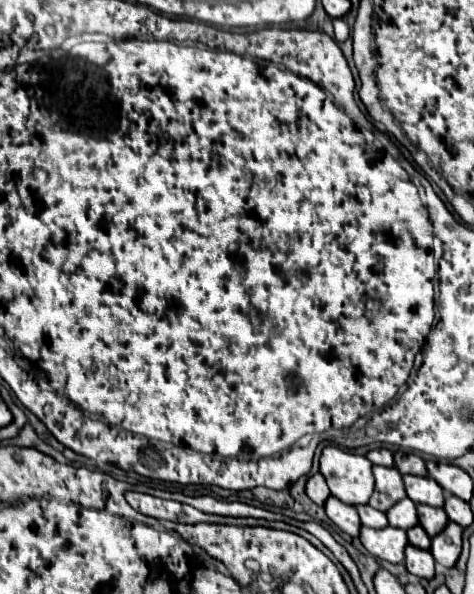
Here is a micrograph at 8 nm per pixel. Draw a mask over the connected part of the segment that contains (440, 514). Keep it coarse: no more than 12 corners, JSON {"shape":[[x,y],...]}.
{"shape":[[418,505],[418,521],[430,537],[448,523],[444,509]]}

